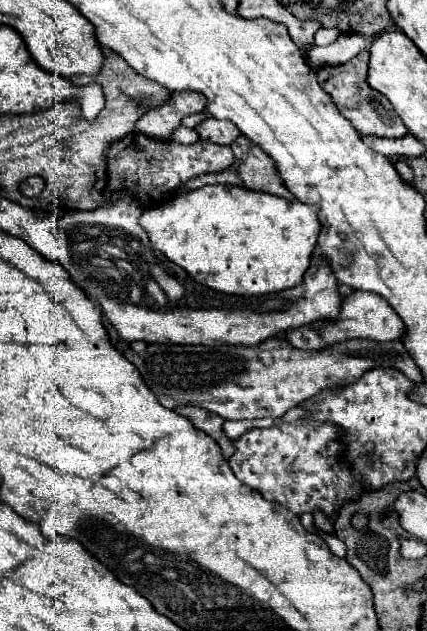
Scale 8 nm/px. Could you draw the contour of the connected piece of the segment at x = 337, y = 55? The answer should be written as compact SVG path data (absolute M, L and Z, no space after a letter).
M346 32L342 36L338 36L338 40L326 48L320 46L312 46L306 52L306 60L312 68L318 66L338 66L348 62L350 58L354 58L356 54L360 54L366 48L364 36L354 34L354 32Z

